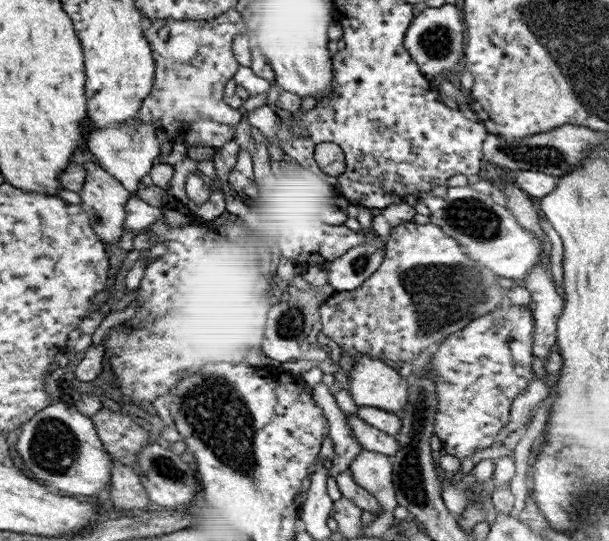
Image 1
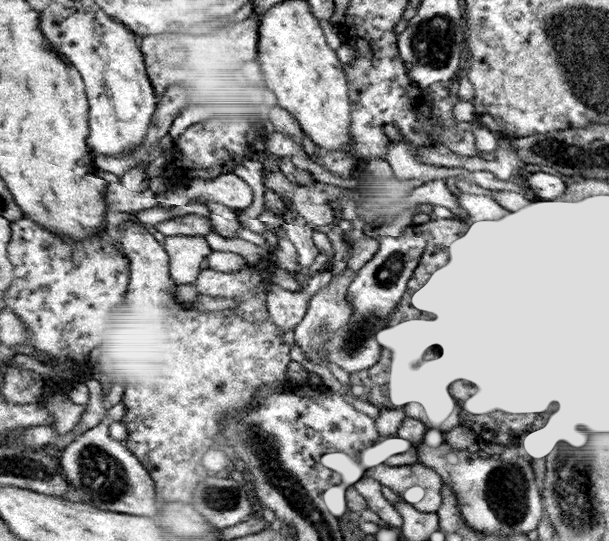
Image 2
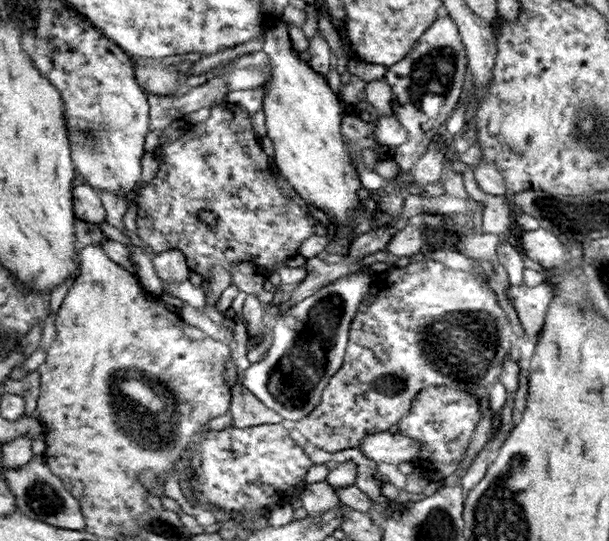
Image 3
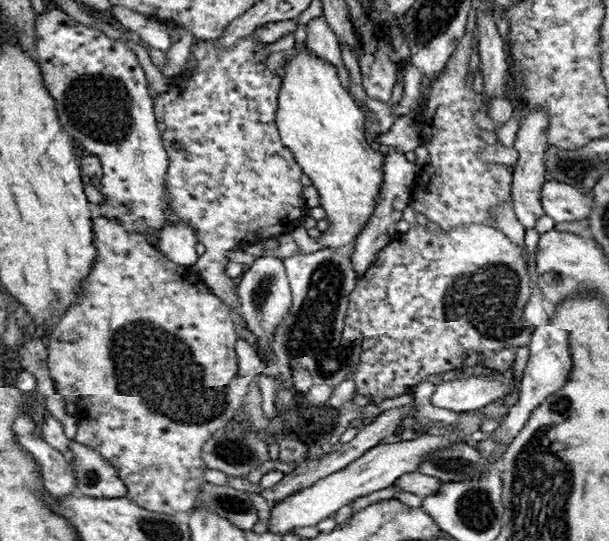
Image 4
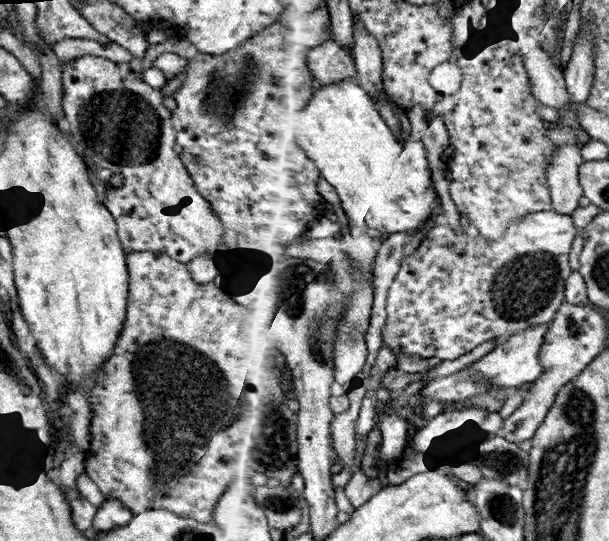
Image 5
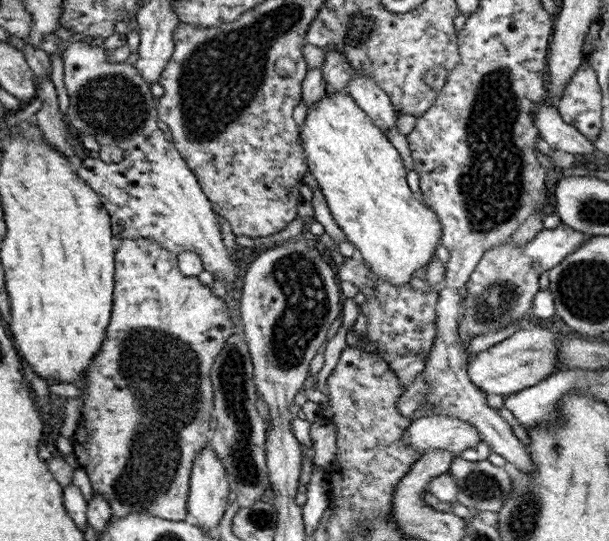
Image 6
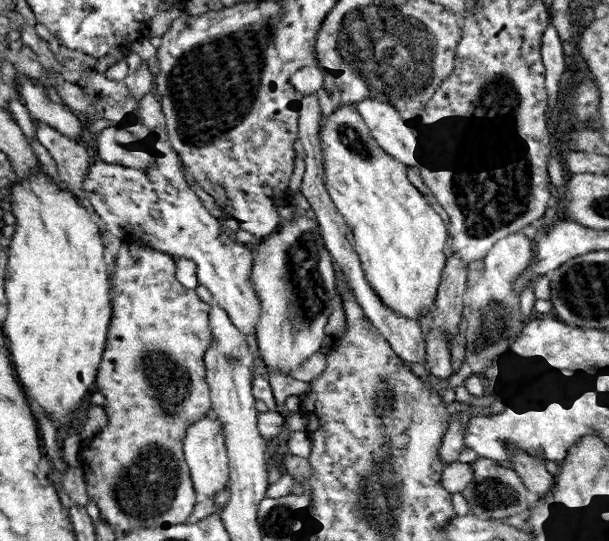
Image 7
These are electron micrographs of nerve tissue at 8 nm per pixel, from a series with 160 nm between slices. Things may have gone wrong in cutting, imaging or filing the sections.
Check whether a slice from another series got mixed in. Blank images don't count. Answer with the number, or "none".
none

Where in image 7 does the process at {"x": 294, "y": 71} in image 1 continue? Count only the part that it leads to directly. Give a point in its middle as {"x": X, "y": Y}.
{"x": 400, "y": 239}

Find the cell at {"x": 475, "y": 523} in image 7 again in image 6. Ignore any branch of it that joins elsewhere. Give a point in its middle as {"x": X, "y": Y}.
{"x": 444, "y": 530}

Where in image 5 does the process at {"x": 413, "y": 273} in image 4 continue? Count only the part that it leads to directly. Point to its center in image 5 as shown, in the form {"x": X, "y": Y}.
{"x": 455, "y": 292}

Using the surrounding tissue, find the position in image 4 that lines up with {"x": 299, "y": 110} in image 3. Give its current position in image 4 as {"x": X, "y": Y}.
{"x": 302, "y": 70}

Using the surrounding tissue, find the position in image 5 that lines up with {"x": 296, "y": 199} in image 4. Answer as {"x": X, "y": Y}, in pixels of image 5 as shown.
{"x": 320, "y": 202}

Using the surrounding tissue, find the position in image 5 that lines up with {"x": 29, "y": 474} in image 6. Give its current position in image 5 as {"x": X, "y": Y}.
{"x": 48, "y": 497}

